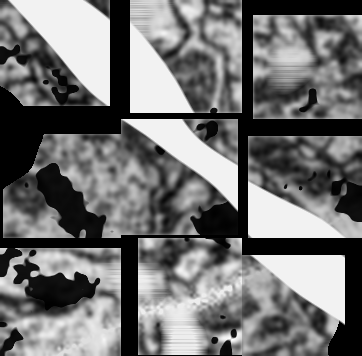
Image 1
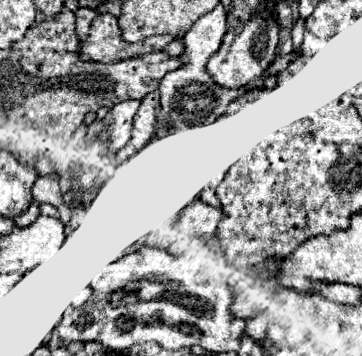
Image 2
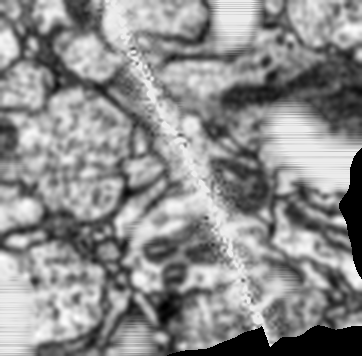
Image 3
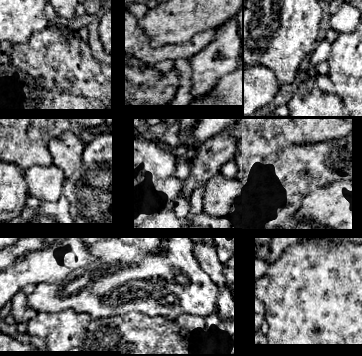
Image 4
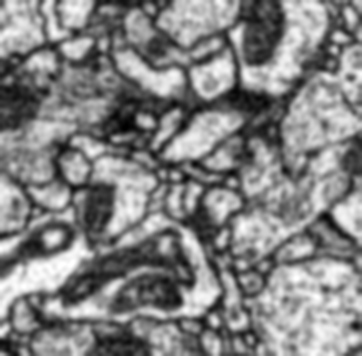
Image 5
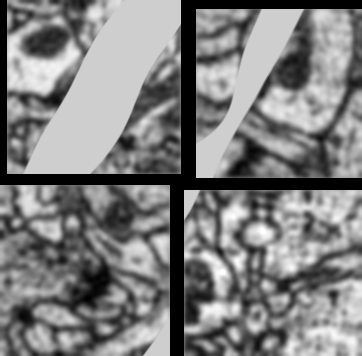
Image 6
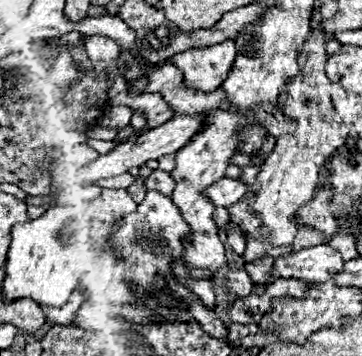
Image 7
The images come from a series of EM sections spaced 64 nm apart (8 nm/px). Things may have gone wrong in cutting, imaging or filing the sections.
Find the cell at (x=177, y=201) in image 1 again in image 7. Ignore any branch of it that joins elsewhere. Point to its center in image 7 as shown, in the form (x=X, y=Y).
(x=224, y=193)

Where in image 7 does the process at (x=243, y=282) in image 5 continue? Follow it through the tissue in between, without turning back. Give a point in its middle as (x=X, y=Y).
(x=259, y=271)

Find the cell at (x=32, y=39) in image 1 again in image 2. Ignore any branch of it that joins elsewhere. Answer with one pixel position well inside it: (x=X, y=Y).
(x=285, y=14)

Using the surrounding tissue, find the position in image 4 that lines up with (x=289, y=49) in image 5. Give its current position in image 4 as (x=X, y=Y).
(x=287, y=44)

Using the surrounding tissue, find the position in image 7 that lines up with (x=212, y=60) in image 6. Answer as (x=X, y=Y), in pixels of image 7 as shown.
(x=206, y=49)

